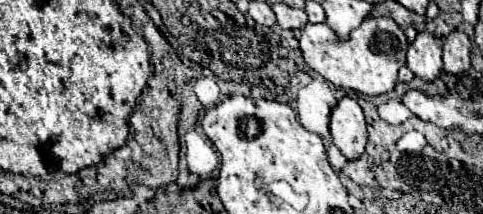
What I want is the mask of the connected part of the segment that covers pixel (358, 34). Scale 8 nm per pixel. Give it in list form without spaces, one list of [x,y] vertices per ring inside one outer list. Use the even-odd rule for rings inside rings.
[[[366,17],[352,33],[348,41],[336,37],[326,25],[308,23],[300,33],[300,51],[310,69],[320,73],[338,89],[352,89],[364,95],[384,95],[394,89],[398,81],[398,69],[406,65],[408,41],[402,27],[392,17]]]

